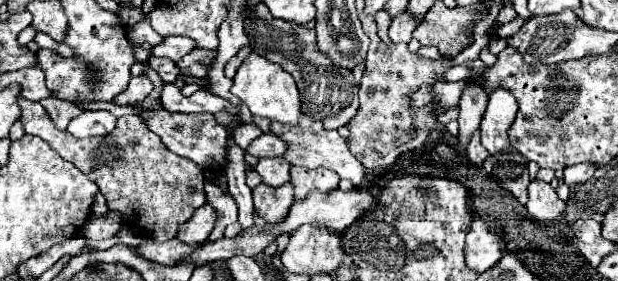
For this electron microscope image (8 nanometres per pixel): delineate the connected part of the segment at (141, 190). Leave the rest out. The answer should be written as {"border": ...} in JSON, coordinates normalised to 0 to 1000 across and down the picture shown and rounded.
{"border":[[[37,342],[28,363],[34,377],[34,434],[40,441],[40,470],[70,491],[89,541],[95,541],[102,569],[131,598],[134,619],[160,662],[176,747],[196,754],[212,797],[225,790],[225,804],[235,811],[235,826],[251,854],[267,861],[286,847],[290,804],[332,726],[328,605],[316,577],[306,577],[306,562],[273,541],[261,491],[241,470],[222,406],[193,420],[186,463],[173,484],[128,498],[108,463],[92,463],[63,363],[50,363]]]}

